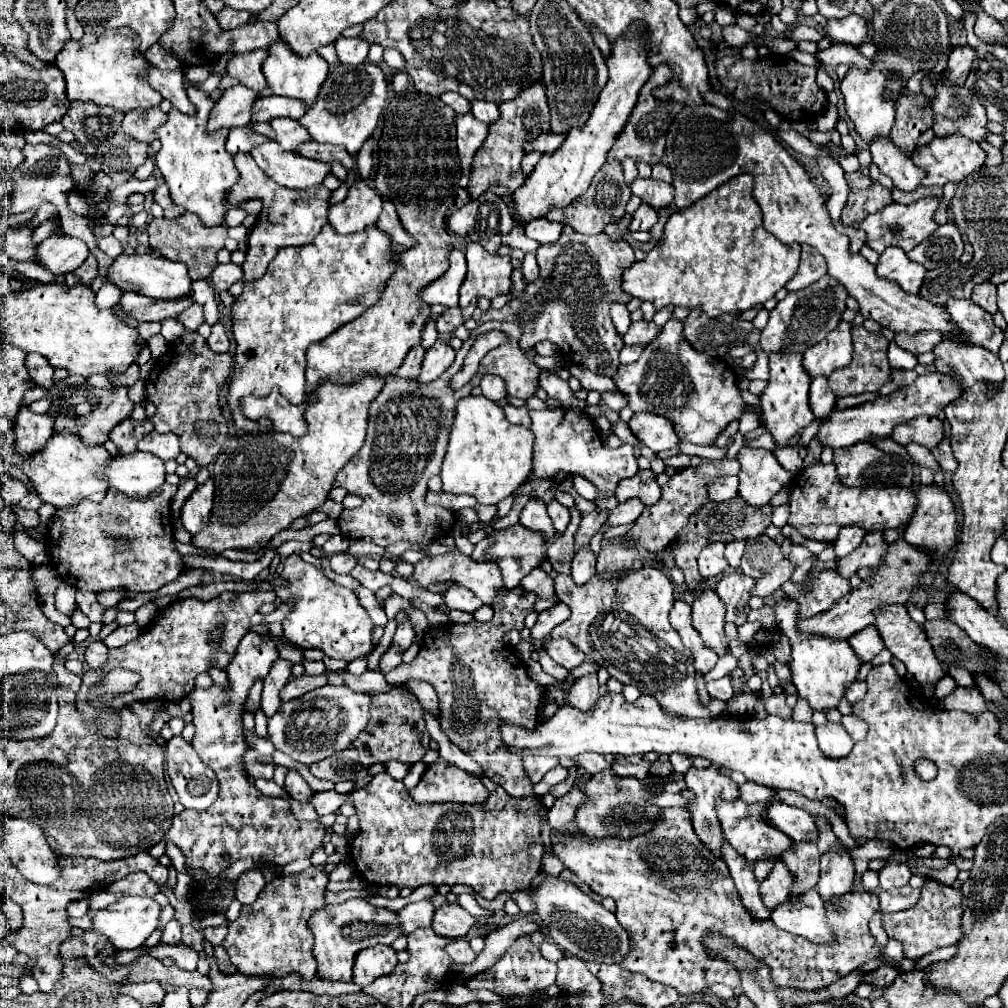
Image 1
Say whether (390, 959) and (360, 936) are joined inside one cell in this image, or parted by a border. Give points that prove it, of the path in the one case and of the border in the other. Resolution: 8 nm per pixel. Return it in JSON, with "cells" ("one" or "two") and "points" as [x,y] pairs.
{"cells":"two","points":[[352,981],[353,964],[356,955],[358,955],[360,951],[363,951],[368,947],[375,947],[379,944],[391,945]]}

